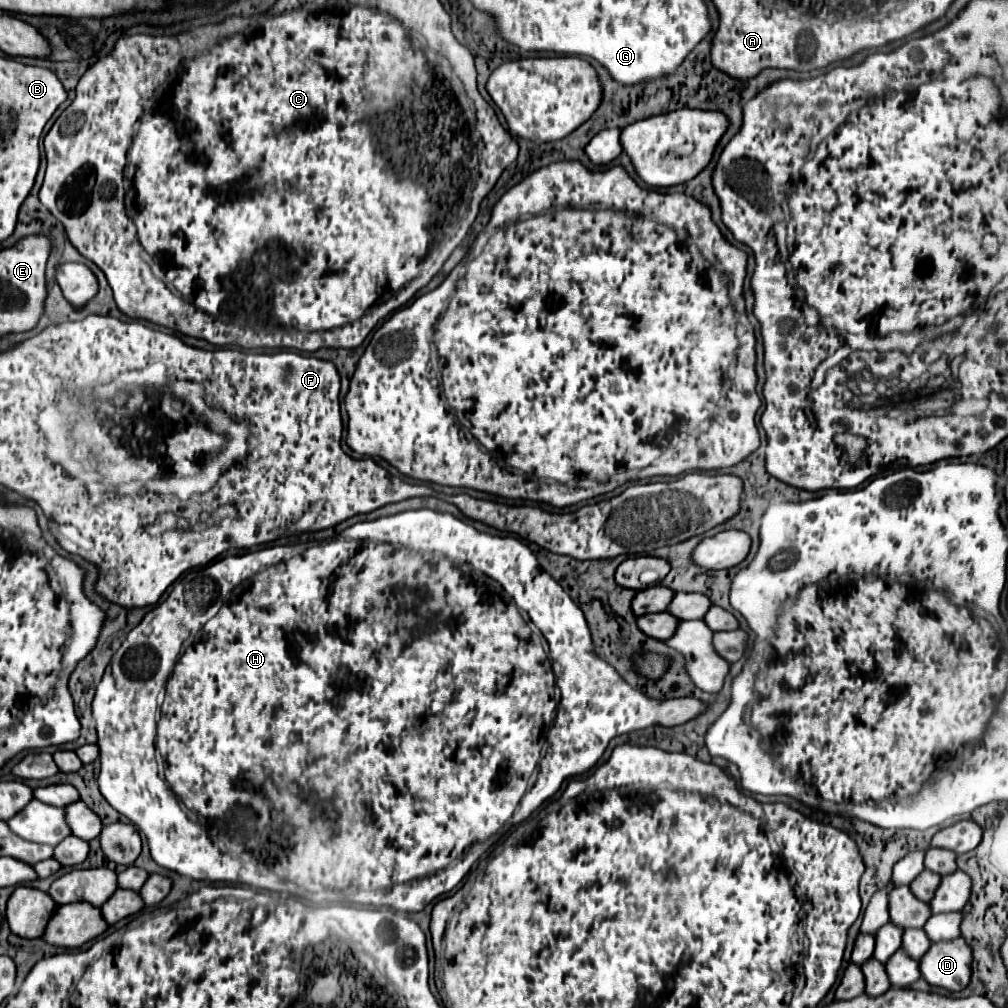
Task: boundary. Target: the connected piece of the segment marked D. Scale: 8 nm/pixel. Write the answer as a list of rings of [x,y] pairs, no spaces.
[[[941,941],[931,945],[919,961],[921,977],[933,985],[951,993],[969,985],[969,945],[961,941]]]

